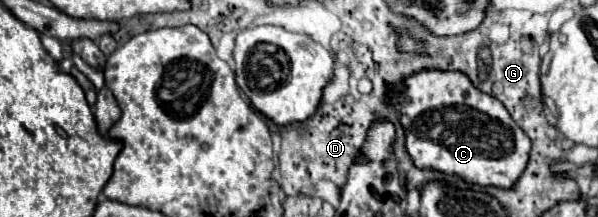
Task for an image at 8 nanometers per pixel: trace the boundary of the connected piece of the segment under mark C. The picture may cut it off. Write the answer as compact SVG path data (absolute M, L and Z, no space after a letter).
M423 69L419 73L405 77L401 83L405 85L405 89L387 85L389 91L385 99L401 113L401 125L405 129L405 149L417 169L457 175L465 183L475 183L481 187L499 187L499 189L515 187L515 183L527 169L531 139L511 119L507 107L499 99L477 89L463 71Z

